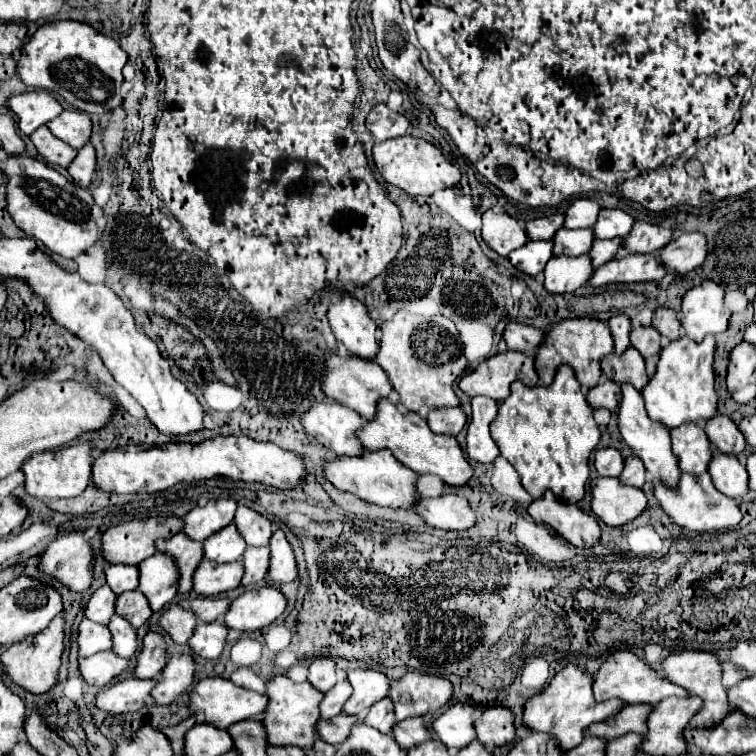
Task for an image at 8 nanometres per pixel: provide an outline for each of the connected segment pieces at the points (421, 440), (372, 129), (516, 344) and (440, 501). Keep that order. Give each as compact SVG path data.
M380 400L376 418L372 422L364 424L358 438L362 440L366 450L376 452L376 450L388 448L394 454L394 458L398 458L410 470L414 470L418 474L436 474L450 486L464 486L464 484L468 484L468 480L474 474L474 470L468 464L468 460L464 458L464 452L462 452L460 444L456 442L456 438L444 436L444 434L434 434L428 428L428 422L420 414L416 414L416 412L402 414L400 408L390 404L388 400Z
M376 104L366 116L366 130L374 136L376 142L404 136L408 128L408 118L398 112L392 112L386 104Z
M510 322L504 330L504 340L508 344L510 350L518 350L518 352L530 352L534 354L540 344L544 342L546 332L540 328L532 328L532 326L524 326L518 322Z
M444 494L440 498L420 498L416 512L424 516L428 526L442 530L468 530L476 524L476 516L464 496Z

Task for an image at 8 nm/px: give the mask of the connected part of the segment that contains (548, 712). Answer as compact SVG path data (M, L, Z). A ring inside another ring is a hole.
M566 666L564 670L556 672L556 676L550 680L550 684L530 696L524 704L524 726L536 732L546 732L556 738L556 746L562 750L570 750L578 746L584 740L584 728L602 722L616 714L622 708L620 700L610 702L596 702L592 694L592 676L586 672L580 672L576 666Z

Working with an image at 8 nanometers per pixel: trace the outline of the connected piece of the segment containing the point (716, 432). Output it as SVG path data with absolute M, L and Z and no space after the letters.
M716 414L712 420L706 422L704 430L706 430L712 446L722 454L738 456L746 448L746 440L744 440L742 432L728 416Z

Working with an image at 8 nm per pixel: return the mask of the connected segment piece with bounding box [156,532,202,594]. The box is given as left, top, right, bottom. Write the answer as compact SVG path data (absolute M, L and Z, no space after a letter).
M178 532L168 540L158 540L156 552L168 554L176 562L176 566L180 570L178 594L188 594L192 590L192 574L202 560L202 544L190 542L190 538L186 538L182 532Z

